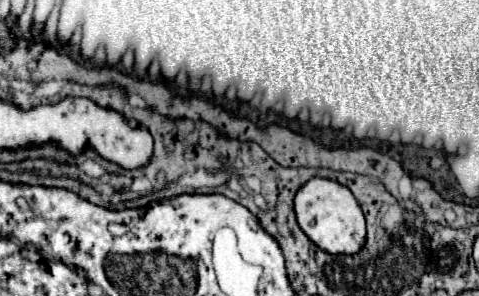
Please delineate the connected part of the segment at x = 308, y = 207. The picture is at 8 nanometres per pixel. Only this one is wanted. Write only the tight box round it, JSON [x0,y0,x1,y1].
[295,177,365,253]

